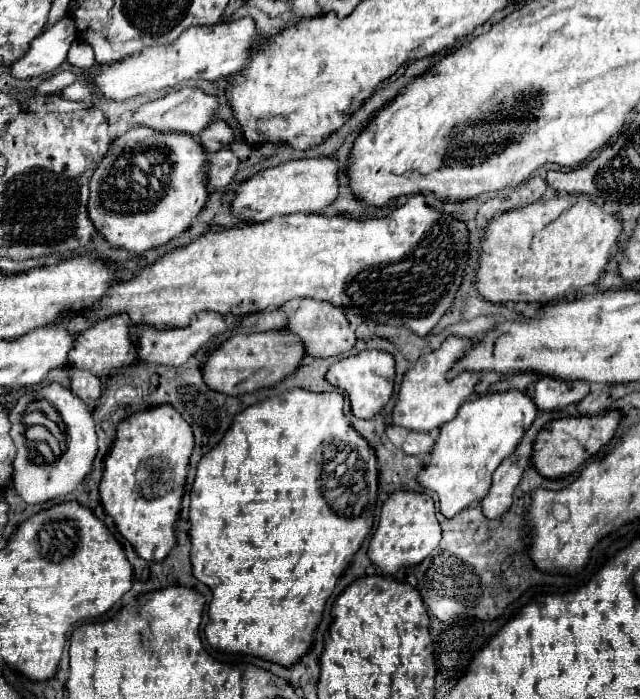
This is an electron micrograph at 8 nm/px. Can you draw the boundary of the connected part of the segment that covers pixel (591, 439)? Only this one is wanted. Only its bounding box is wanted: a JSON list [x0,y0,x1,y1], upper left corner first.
[532,410,622,478]

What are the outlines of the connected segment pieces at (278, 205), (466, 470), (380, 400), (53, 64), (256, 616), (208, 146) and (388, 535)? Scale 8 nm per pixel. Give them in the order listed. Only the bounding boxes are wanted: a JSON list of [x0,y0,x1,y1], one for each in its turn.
[[230,158,336,222],[418,390,536,518],[324,350,394,418],[12,18,76,78],[190,388,378,668],[198,120,232,152],[368,490,442,574]]

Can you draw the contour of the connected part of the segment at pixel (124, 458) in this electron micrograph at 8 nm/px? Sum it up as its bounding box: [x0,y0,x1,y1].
[100,406,192,562]

